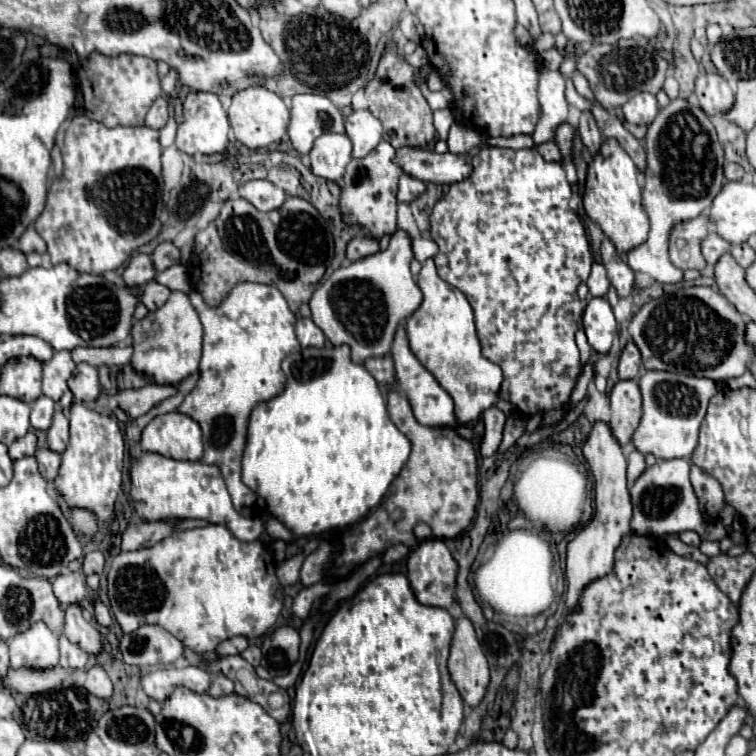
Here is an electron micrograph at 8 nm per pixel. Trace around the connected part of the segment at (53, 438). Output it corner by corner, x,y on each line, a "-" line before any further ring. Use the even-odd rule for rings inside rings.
60,409
54,413
52,425
46,431
46,439
48,439
48,447
56,453
62,453
68,445
68,419

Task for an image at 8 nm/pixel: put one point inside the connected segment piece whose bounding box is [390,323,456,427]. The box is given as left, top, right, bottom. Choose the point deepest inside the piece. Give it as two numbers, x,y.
432,406

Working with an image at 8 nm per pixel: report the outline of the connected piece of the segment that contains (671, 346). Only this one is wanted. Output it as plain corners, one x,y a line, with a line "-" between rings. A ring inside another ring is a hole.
684,287
672,295
652,299
628,325
628,335
642,353
644,369
686,373
726,381
748,371
754,357
744,341
744,319
736,309
710,287

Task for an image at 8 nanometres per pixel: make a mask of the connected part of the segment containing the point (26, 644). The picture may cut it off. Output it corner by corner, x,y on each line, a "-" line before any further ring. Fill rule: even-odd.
40,621
28,629
28,633
22,633
20,637
14,637
10,643
10,665
12,669
36,669
36,671
48,671
58,667
58,637

